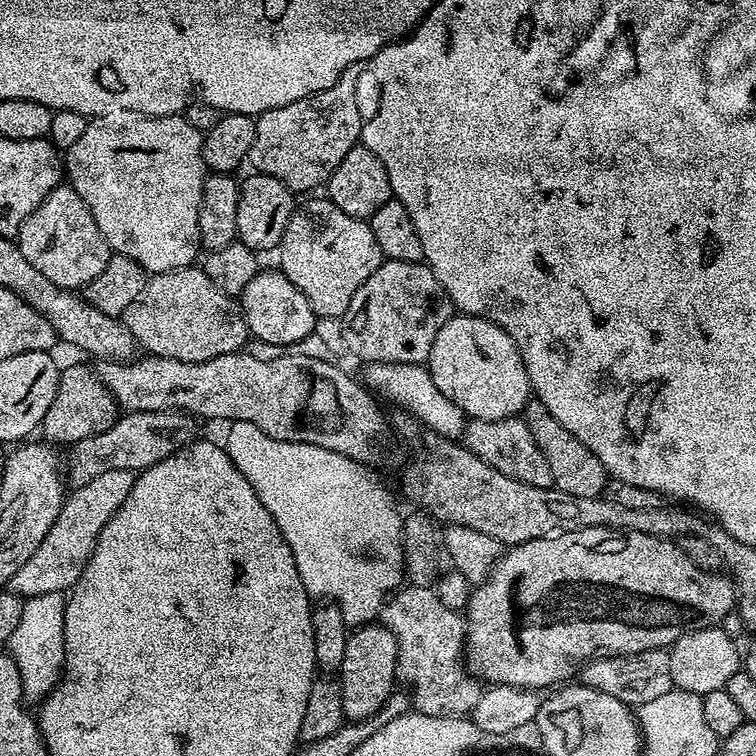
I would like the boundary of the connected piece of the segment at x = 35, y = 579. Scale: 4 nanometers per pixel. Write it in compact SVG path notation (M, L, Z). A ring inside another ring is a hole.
M106 470L106 474L90 478L86 486L72 488L58 510L58 518L54 518L54 526L46 530L42 546L38 546L38 550L26 558L22 570L14 574L10 581L11 591L21 598L27 598L38 594L67 593L71 590L78 582L82 570L86 570L86 562L92 557L92 551L106 522L110 522L110 518L122 506L135 481L136 476L126 470Z

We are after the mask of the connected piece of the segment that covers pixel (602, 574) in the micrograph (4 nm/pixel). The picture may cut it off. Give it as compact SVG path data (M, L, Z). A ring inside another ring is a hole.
M583 528L573 532L562 532L559 536L547 536L541 540L531 540L525 544L513 544L501 555L492 568L492 572L481 584L471 589L466 605L466 667L473 676L479 678L485 685L505 684L515 688L551 689L559 685L568 672L571 660L587 662L601 650L626 656L630 652L645 652L651 648L667 649L679 636L690 631L702 630L706 627L720 626L728 615L733 615L738 604L738 588L731 575L723 571L703 572L681 550L674 540L663 540L650 534L637 532L622 532L619 528Z

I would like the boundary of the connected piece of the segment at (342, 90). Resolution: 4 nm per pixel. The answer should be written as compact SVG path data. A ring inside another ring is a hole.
M350 67L340 75L338 82L334 82L334 86L318 94L298 98L298 102L290 102L290 106L278 106L278 110L266 110L261 116L255 117L251 167L270 178L278 178L278 182L282 182L293 194L308 192L319 184L321 187L338 162L342 162L342 158L346 158L346 154L350 154L350 150L360 144L362 115L360 104L356 101L356 72L355 67Z

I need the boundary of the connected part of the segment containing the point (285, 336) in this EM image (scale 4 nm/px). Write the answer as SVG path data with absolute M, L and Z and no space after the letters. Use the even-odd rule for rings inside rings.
M261 270L254 278L250 278L246 290L239 297L240 309L244 311L249 333L259 343L279 344L281 346L299 346L302 338L313 335L317 331L318 317L316 311L306 302L306 294L286 278L279 270L267 272Z

